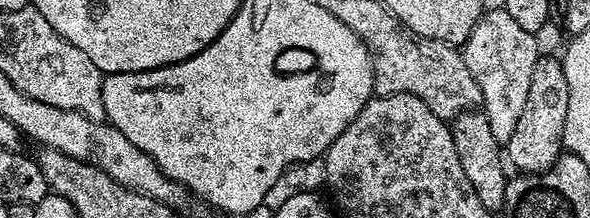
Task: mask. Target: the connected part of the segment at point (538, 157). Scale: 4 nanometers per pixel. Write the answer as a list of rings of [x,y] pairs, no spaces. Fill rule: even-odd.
[[[541,55],[535,62],[533,75],[530,76],[529,95],[526,96],[526,104],[522,108],[522,116],[518,120],[518,128],[514,128],[514,136],[506,143],[506,158],[517,167],[517,171],[526,174],[542,174],[549,170],[562,153],[564,141],[564,125],[566,124],[566,108],[570,108],[569,83],[563,63],[556,57]]]

